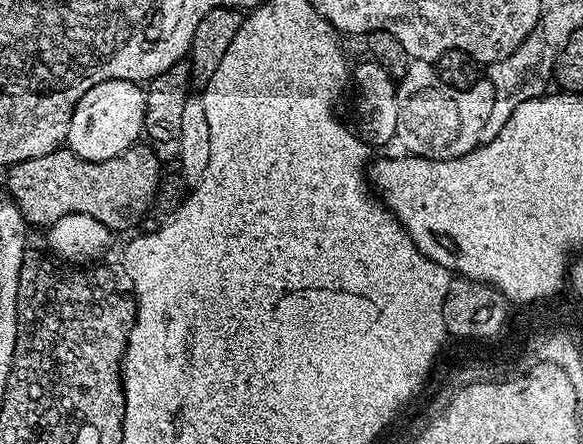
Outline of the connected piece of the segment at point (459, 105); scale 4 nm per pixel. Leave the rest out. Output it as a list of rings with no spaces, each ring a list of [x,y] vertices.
[[[417,59],[407,64],[407,71],[398,80],[395,96],[397,97],[397,129],[395,139],[404,152],[423,155],[426,159],[456,159],[474,151],[484,138],[483,130],[489,121],[489,113],[493,113],[495,87],[490,78],[480,78],[478,84],[469,89],[453,89],[441,81],[434,66],[428,60]]]

